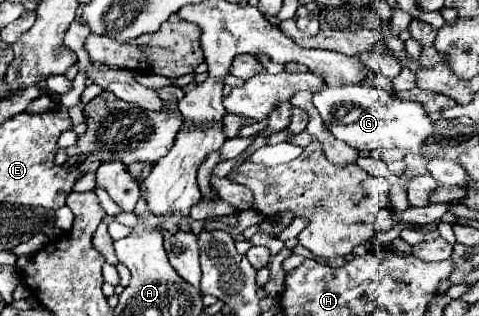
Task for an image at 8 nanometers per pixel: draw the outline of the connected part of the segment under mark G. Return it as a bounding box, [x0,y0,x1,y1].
[313,84,433,154]

